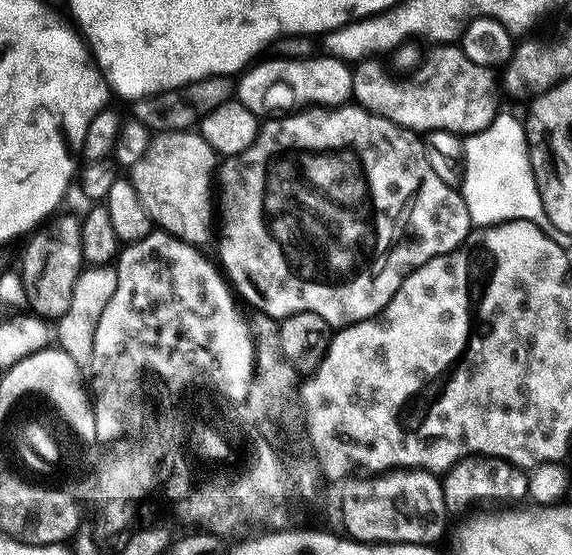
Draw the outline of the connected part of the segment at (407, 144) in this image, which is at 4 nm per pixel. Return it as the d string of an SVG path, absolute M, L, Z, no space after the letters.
M354 103L341 107L306 107L289 115L271 117L274 117L271 121L261 122L258 138L243 153L225 158L216 173L217 188L222 188L222 238L218 241L217 260L220 265L222 260L221 268L235 286L246 285L249 281L254 284L255 291L266 304L268 316L281 319L294 313L311 313L320 315L320 319L324 319L324 323L331 327L345 327L369 321L381 314L382 308L389 303L392 295L400 291L400 283L404 283L404 279L408 279L412 271L460 247L471 233L472 222L461 192L448 186L433 171L426 154L426 146L415 130L392 123Z

